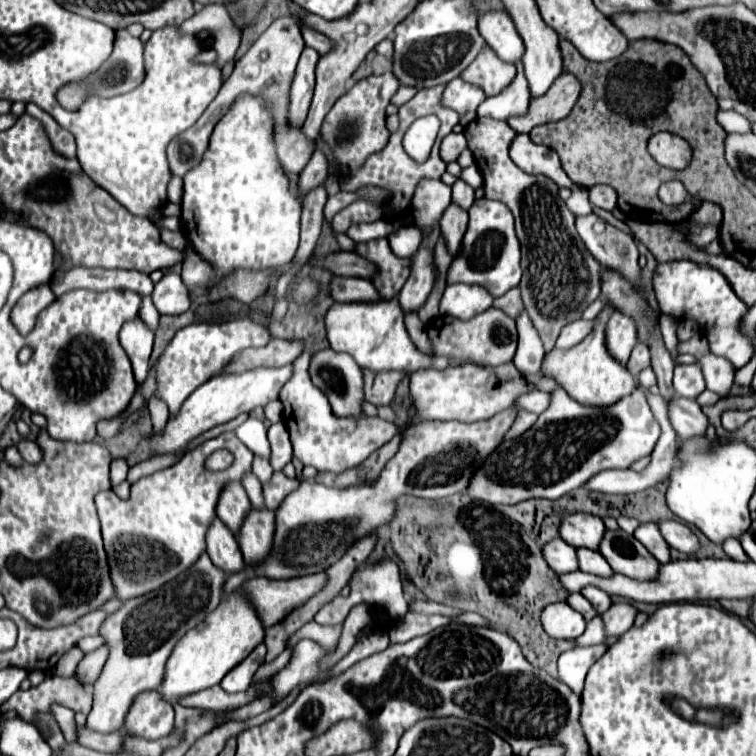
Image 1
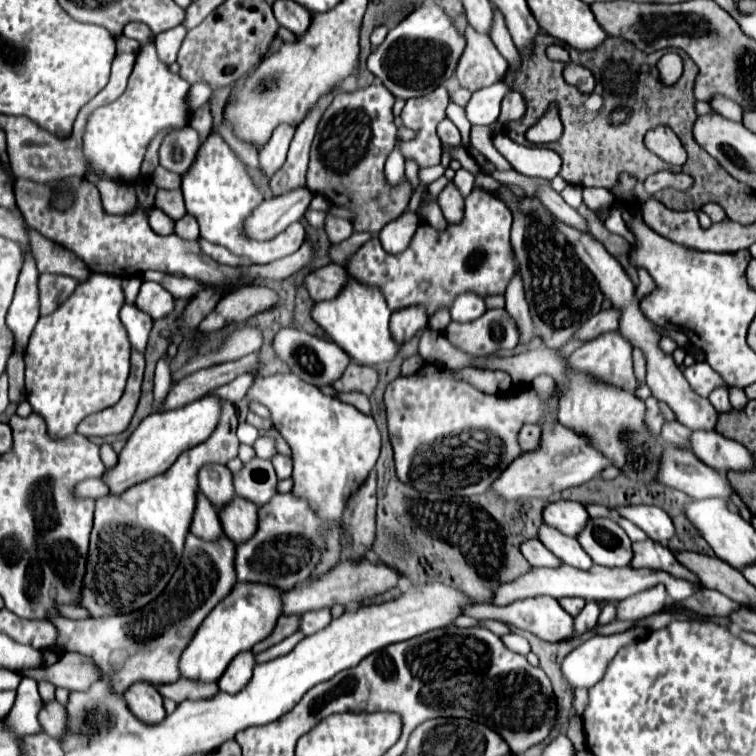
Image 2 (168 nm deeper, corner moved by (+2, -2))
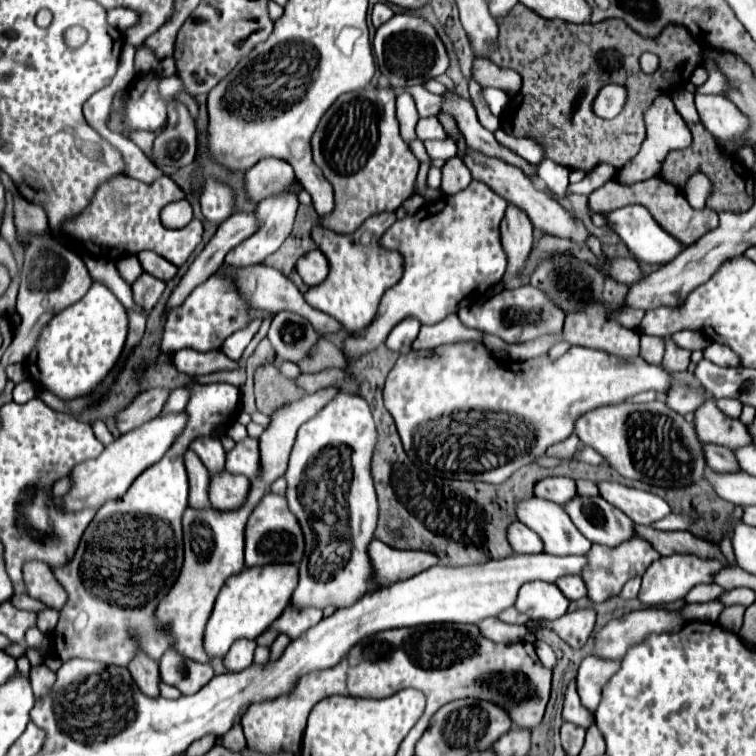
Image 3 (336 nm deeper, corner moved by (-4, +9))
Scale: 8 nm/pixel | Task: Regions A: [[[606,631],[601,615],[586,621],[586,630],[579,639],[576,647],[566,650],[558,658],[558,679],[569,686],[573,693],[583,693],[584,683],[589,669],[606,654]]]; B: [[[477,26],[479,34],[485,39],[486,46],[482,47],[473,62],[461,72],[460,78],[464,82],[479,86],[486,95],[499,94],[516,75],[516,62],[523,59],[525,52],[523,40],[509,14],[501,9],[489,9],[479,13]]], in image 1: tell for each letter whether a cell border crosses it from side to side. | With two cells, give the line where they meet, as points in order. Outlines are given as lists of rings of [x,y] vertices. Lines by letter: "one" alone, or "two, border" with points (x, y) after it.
A: two, border (604, 641), (586, 646), (576, 645)
B: two, border (486, 45), (502, 59), (515, 65)

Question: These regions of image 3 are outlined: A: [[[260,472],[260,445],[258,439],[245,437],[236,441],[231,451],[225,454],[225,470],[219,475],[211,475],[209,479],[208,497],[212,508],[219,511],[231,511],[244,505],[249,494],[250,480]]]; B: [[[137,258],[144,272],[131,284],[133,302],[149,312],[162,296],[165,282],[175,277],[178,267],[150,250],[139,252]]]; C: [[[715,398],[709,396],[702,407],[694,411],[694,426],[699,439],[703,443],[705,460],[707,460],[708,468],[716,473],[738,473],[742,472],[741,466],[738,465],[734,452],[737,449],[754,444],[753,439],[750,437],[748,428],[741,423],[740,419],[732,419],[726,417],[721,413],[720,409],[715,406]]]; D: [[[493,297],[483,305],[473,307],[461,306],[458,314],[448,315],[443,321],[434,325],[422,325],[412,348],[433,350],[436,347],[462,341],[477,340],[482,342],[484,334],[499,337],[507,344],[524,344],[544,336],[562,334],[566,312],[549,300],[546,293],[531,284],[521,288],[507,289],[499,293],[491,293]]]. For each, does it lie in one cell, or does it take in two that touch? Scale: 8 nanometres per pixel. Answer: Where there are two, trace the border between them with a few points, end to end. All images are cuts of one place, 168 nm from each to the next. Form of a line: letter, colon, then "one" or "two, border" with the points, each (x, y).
A: two, border (225, 470), (240, 473), (250, 479)
B: two, border (143, 272), (148, 272), (164, 282)
C: two, border (703, 443), (719, 444), (734, 451)
D: two, border (458, 314), (457, 316), (462, 324), (476, 328), (483, 334)

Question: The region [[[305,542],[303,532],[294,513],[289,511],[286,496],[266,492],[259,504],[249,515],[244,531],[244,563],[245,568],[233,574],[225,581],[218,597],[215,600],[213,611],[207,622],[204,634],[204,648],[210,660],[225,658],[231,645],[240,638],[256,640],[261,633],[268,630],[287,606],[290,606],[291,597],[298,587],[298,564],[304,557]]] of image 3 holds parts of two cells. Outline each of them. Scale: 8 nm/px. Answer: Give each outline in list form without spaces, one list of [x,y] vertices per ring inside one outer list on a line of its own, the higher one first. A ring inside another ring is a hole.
[[[266,492],[259,504],[249,515],[244,531],[244,563],[247,567],[256,567],[269,564],[300,564],[304,557],[305,542],[303,532],[294,513],[289,511],[286,496]]]
[[[269,564],[247,567],[225,581],[215,600],[204,634],[204,648],[210,660],[225,658],[231,645],[240,638],[256,640],[268,630],[287,606],[298,587],[298,564]]]

